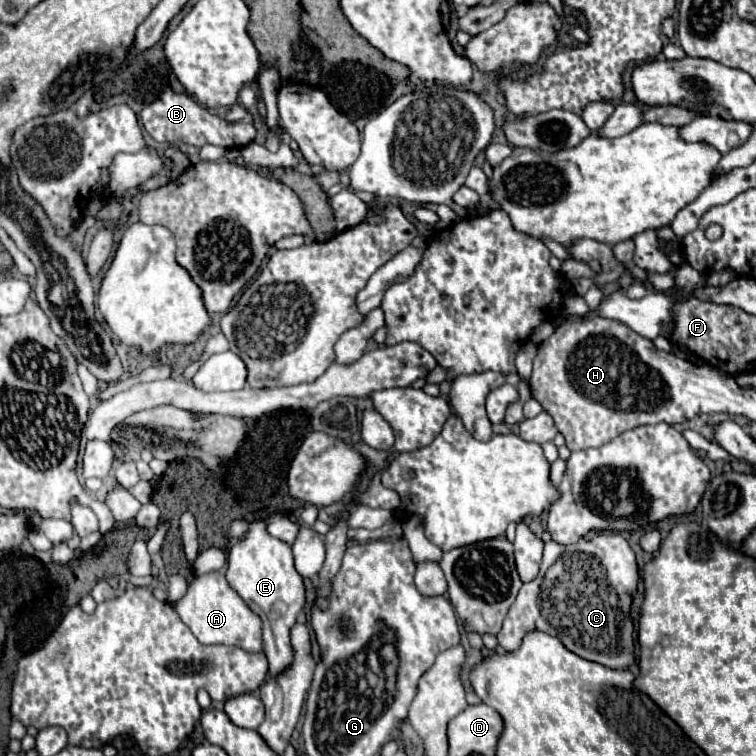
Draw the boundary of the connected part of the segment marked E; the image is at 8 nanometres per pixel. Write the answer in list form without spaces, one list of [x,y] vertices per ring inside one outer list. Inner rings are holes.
[[[264,521],[250,523],[246,539],[238,541],[228,553],[226,581],[242,601],[260,615],[264,623],[264,653],[270,663],[270,675],[278,675],[282,667],[290,665],[290,627],[296,623],[296,617],[304,607],[304,583],[294,567],[290,545],[270,537]]]

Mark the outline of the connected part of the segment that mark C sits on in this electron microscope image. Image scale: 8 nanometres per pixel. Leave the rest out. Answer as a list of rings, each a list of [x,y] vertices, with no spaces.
[[[602,531],[570,547],[548,541],[540,573],[534,581],[522,585],[498,633],[498,643],[504,651],[516,651],[524,635],[542,631],[558,637],[568,651],[582,659],[610,669],[626,669],[634,663],[634,621],[630,607],[636,587],[638,563],[622,535]]]

